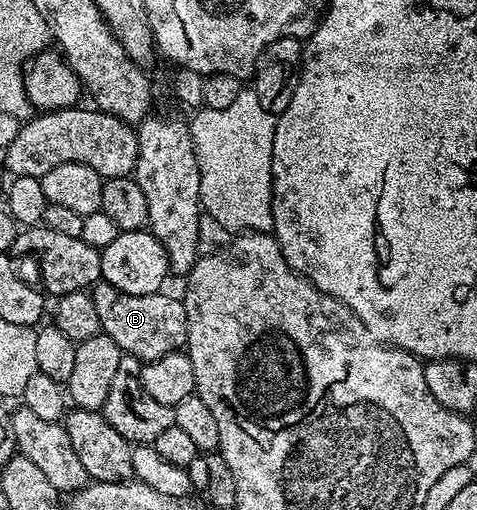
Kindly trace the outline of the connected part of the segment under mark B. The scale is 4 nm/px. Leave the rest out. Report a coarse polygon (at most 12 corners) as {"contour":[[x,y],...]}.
{"contour":[[93,286],[100,327],[143,363],[185,346],[188,315],[166,291]]}

